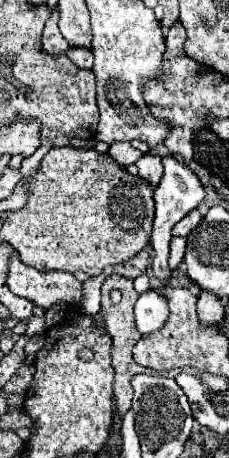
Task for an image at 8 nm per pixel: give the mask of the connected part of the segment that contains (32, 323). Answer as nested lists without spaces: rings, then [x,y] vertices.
[[[31,315],[29,319],[23,319],[23,323],[27,325],[25,329],[25,335],[31,337],[31,335],[41,335],[45,331],[45,317],[37,317],[37,315]]]

